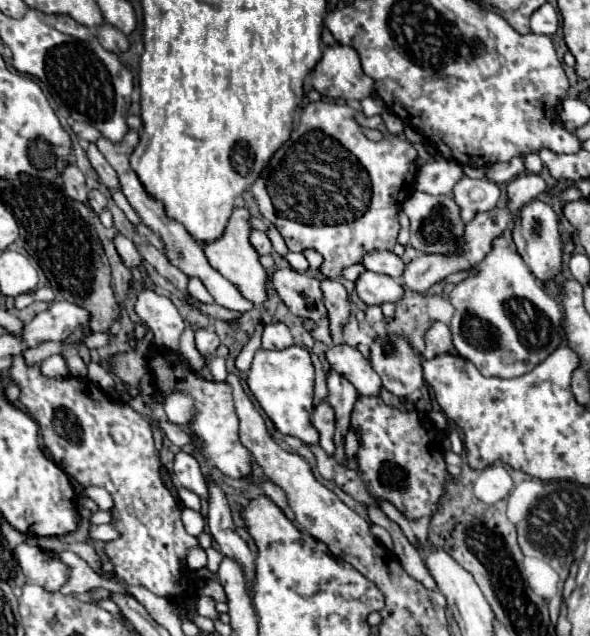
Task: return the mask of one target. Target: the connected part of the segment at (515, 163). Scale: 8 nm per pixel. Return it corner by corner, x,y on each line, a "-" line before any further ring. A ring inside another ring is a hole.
515,156
509,162
503,164
491,164
485,168
485,174
489,180
493,182
511,182
515,176
519,176
519,172
525,172
525,160
523,156

